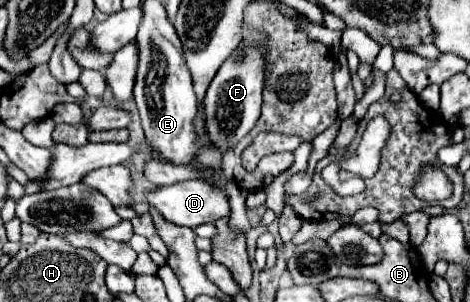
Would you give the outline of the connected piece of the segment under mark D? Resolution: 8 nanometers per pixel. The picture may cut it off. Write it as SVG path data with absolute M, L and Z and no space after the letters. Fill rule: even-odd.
M187 180L187 182L177 182L171 186L157 188L147 196L147 202L155 206L169 222L189 228L215 222L215 218L223 218L223 214L231 216L231 206L225 190L215 190L215 186L207 186L207 182L199 182L199 180Z

